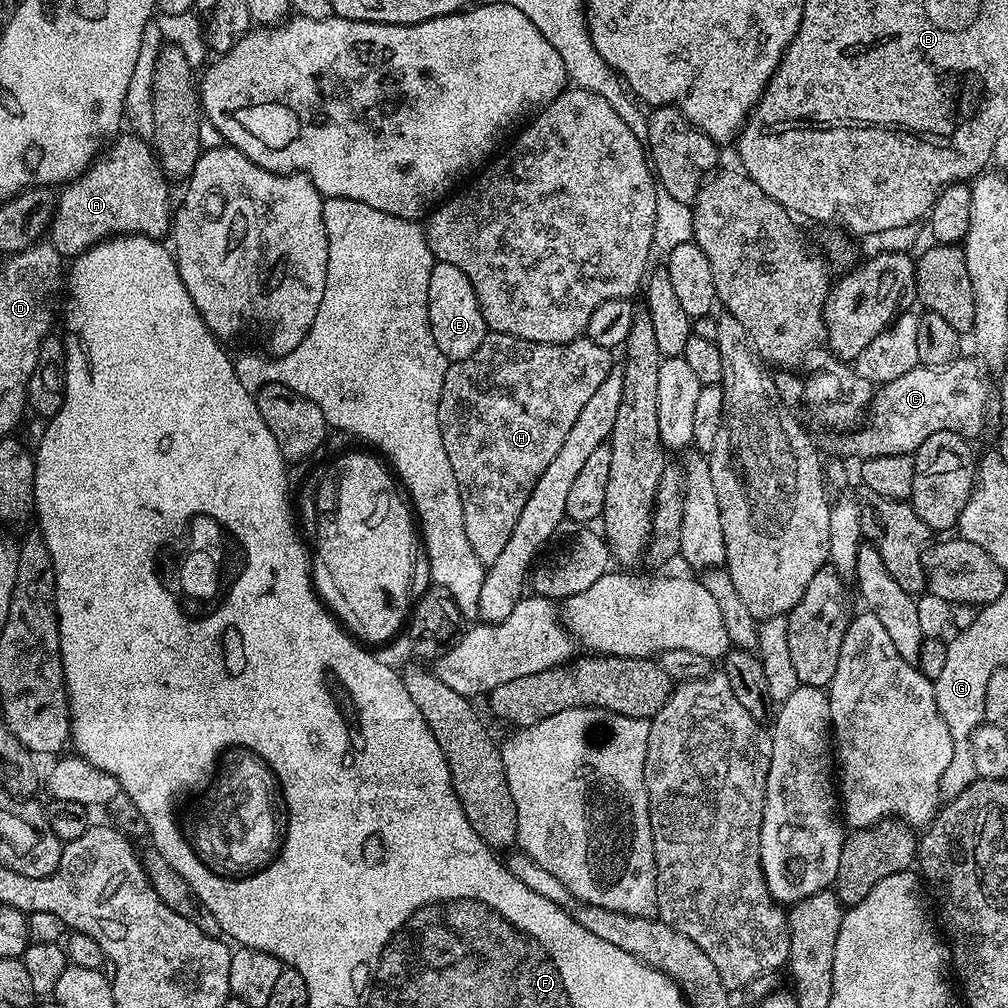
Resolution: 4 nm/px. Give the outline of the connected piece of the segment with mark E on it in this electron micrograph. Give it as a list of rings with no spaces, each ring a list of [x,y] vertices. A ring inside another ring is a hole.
[[[433,263],[428,287],[428,317],[434,342],[450,362],[470,358],[470,354],[482,346],[490,331],[488,323],[482,318],[474,286],[470,286],[470,278],[466,278],[466,274],[462,274],[462,270],[453,264]]]

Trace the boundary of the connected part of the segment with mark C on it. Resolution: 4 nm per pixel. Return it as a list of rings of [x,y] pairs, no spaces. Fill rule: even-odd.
[[[957,358],[946,366],[921,366],[883,385],[873,395],[870,405],[872,425],[851,433],[849,454],[860,456],[861,461],[886,454],[912,454],[930,434],[938,431],[956,431],[965,439],[975,441],[975,436],[984,428],[984,419],[988,416],[988,399],[994,396],[994,384],[988,381],[984,373],[985,365],[979,359],[964,359]]]

